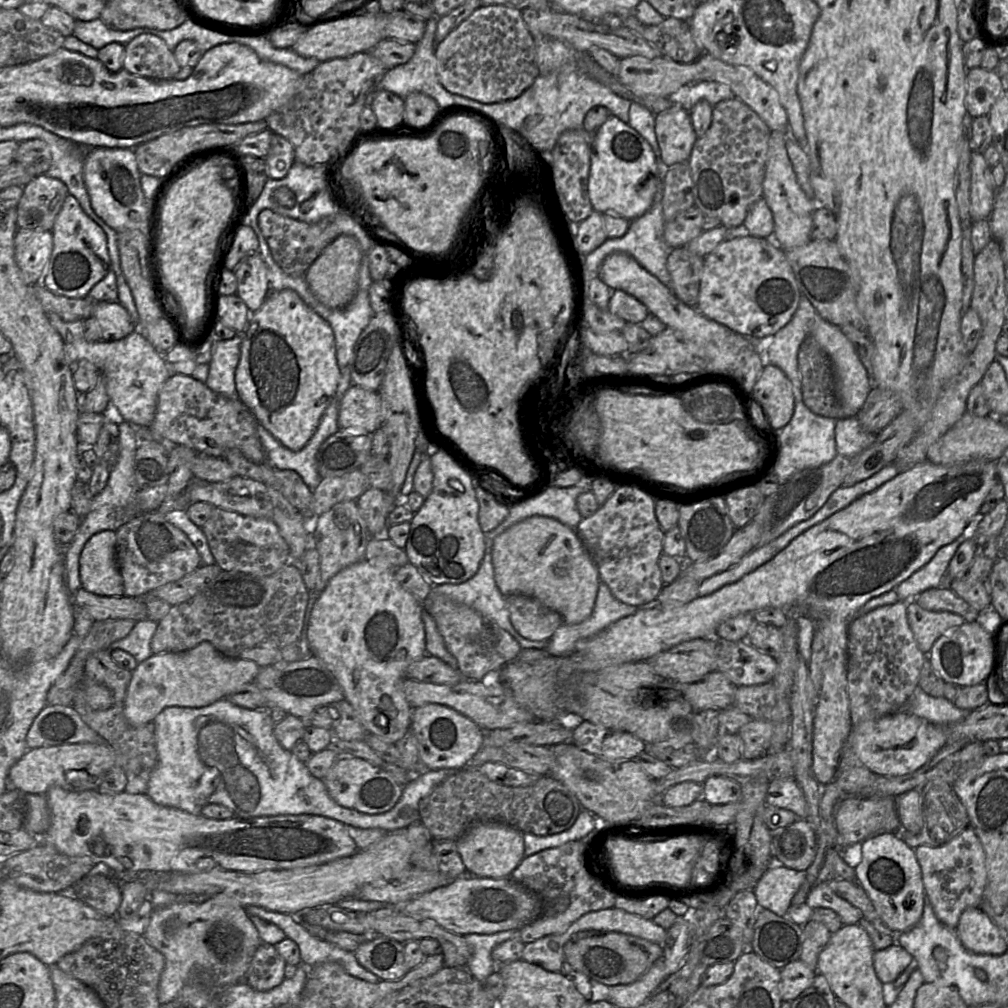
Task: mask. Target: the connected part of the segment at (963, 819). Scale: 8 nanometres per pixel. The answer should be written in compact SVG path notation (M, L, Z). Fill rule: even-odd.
M942 780L928 782L921 789L920 810L922 815L921 830L918 833L911 833L905 829L903 831L902 840L913 849L921 845L941 846L946 844L970 826L969 815L961 799L952 785Z

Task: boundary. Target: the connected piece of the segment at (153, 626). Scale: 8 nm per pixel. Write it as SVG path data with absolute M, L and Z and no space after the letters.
M149 618L135 623L130 633L111 644L109 650L121 649L131 654L137 663L153 655L151 640L157 629L158 623Z

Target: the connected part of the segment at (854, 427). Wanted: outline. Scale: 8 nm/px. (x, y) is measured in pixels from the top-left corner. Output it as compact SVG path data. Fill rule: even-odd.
M856 416L836 419L837 454L854 457L869 447L875 441L876 435L864 429Z

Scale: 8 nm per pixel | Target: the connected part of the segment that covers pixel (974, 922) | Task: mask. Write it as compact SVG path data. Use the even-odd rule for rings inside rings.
M979 907L965 909L955 929L962 945L973 953L1001 955L1007 952L1001 931Z

